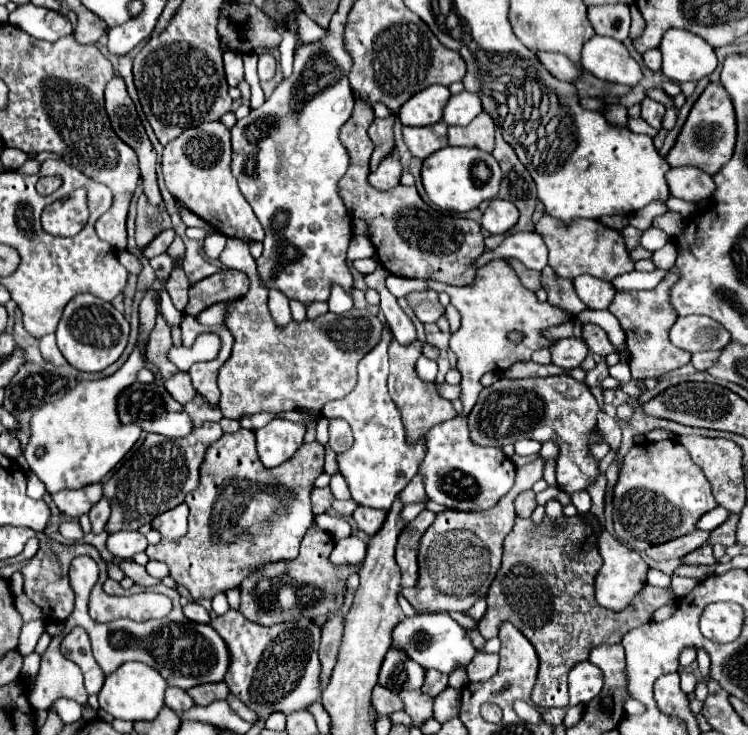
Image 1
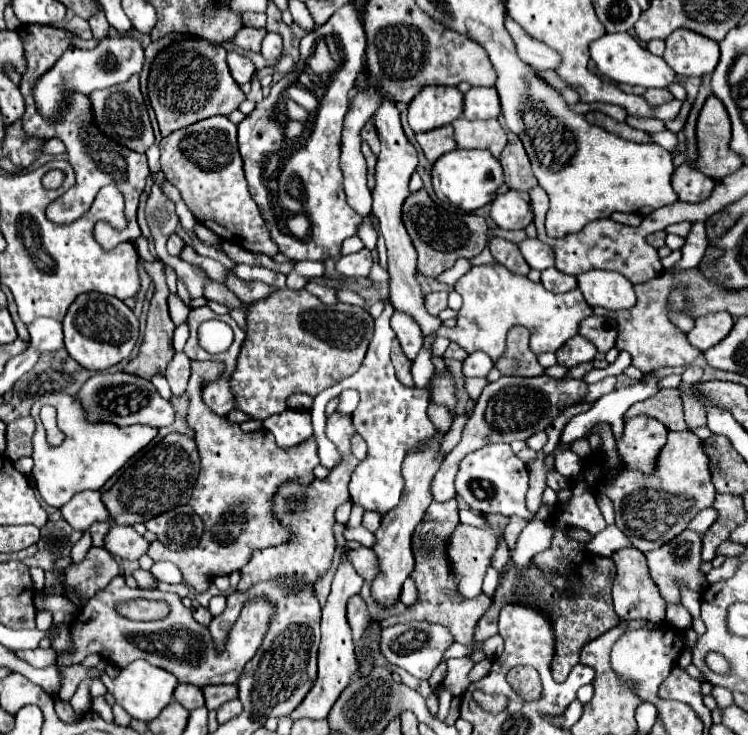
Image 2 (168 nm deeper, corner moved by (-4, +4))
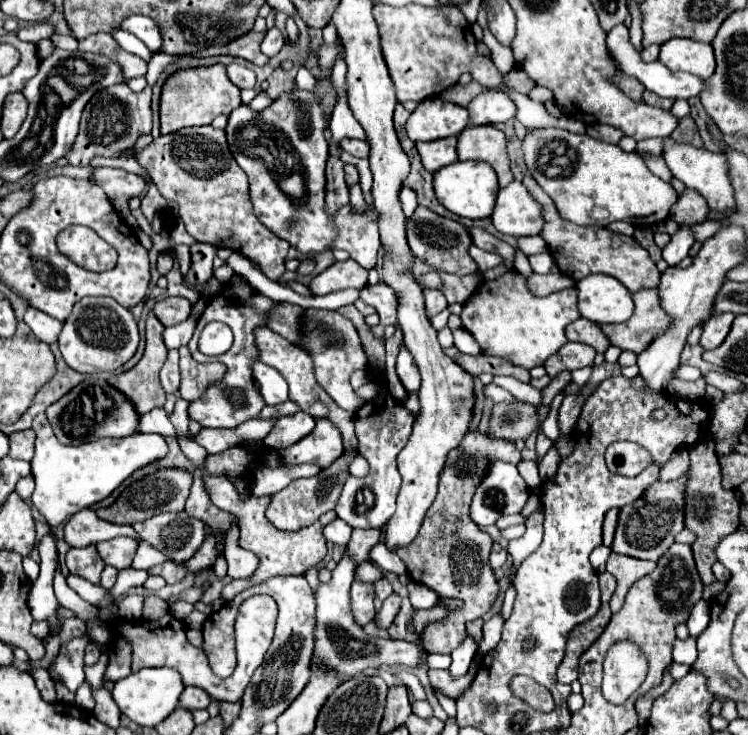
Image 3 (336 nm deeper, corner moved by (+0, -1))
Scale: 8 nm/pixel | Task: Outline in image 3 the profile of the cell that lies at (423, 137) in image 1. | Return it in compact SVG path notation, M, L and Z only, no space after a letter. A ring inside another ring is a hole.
M446 137L442 141L416 143L416 147L418 147L418 153L422 157L424 167L430 173L436 173L438 169L442 169L442 167L446 167L458 159L456 157L456 143L458 143L456 137Z

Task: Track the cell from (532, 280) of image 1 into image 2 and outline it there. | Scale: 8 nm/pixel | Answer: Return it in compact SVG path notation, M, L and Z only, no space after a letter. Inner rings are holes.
M492 238L490 240L490 250L496 262L504 264L510 272L520 274L520 276L528 276L530 266L526 264L526 260L522 258L522 254L518 252L518 246L504 240L504 238Z

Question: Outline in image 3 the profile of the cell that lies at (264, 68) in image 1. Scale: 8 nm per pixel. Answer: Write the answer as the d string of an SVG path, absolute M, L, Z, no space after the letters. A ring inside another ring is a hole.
M272 27L272 29L268 29L268 33L262 41L262 53L268 57L274 57L280 53L284 43L286 43L286 37L282 35L282 31L278 27Z

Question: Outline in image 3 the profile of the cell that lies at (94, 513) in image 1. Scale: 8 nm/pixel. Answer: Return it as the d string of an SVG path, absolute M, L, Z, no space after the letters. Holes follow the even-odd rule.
M88 545L86 549L70 549L66 553L66 567L70 575L78 575L94 585L100 585L104 561L98 557L94 545Z

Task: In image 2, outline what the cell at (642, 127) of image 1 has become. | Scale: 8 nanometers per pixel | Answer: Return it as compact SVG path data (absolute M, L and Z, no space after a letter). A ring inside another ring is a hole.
M670 130L654 132L654 134L650 134L650 138L652 138L656 144L660 144L662 148L666 148L668 152L674 152L674 148L676 148L676 134L670 132Z

